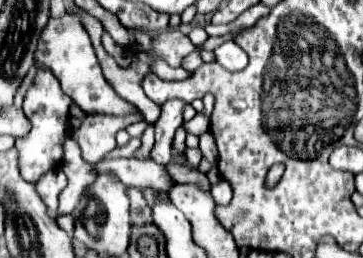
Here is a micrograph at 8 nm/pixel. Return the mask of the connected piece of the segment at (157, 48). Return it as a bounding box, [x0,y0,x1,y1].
[152,31,201,67]

